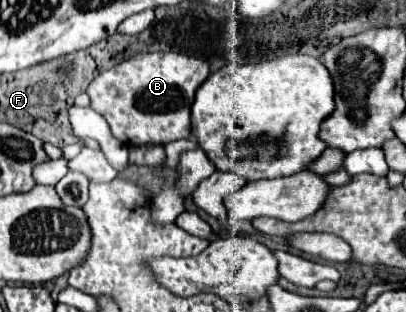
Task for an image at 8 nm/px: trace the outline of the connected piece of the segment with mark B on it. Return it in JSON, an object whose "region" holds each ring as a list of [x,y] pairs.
{"region":[[[136,54],[102,72],[88,86],[90,108],[104,116],[114,138],[122,144],[168,144],[190,136],[190,108],[198,86],[210,76],[206,60],[176,54]]]}

